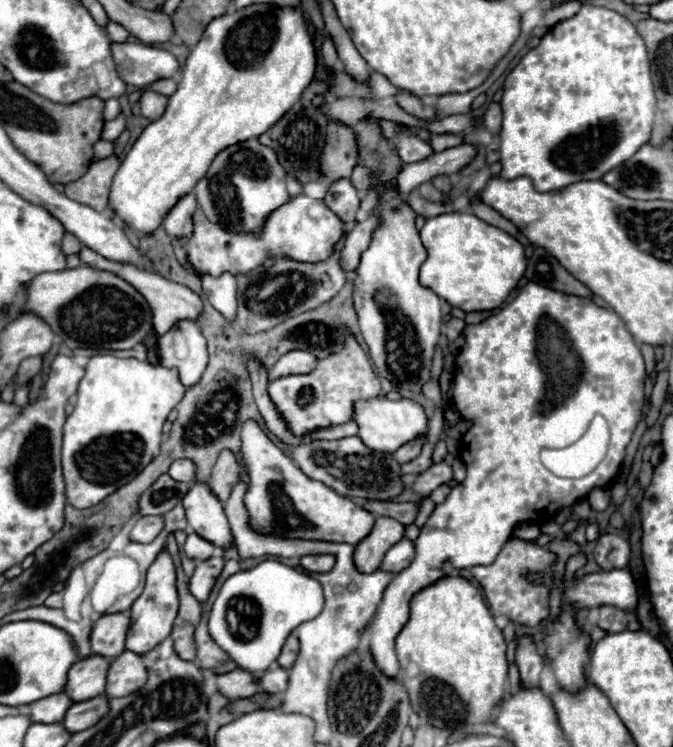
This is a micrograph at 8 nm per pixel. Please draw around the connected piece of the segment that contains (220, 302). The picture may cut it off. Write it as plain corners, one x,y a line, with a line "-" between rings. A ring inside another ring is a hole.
224,273
220,277
202,275
202,287
212,307
220,311
228,323
234,325
236,321
236,277
230,273

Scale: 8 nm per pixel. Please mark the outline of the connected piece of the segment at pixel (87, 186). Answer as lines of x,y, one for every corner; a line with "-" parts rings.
110,155
106,159
94,161
84,177
66,185
66,195
78,203
84,203
96,211
108,209
108,193
112,187
112,177
120,167
120,159

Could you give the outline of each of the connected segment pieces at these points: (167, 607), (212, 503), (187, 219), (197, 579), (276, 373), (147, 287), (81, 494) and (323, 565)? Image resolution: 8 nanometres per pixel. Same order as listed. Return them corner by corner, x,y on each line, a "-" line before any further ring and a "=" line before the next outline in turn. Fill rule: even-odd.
162,551
148,569
146,587
144,587
142,595
132,605
132,623
130,623
130,631
126,637
126,649
142,655
142,653
154,649
160,641
164,641
172,633
172,625
174,625
178,607
180,607
180,597
176,593
174,563
172,563
172,557
168,555
168,551
-
136,603
144,603
142,609
138,611
138,617
136,617
=
194,481
184,497
184,509
188,525
204,539
218,547
232,543
228,519
222,509
222,501
208,489
206,481
=
194,193
180,197
180,201
168,211
164,217
164,229
168,235
182,239
184,235
192,233
192,213
198,209
=
210,557
208,561
198,561
196,563
196,571
190,579
190,593
204,603
210,597
210,591
216,585
218,575
224,569
224,559
222,557
=
290,351
284,357
280,357
280,361
268,371
270,379
282,377
282,375
294,375
294,373
310,373
312,369
316,369
318,359
312,357
312,353
308,351
=
82,247
82,251
78,253
82,263
84,265
90,265
94,269
104,269
104,271
114,271
116,275
120,275
124,281
128,281
130,285
134,285
150,303
152,311
154,311
154,323
158,329
162,329
162,325
174,325
176,321
182,321
182,319
190,319
190,321
198,321
200,313
204,313
204,303
202,299
192,291
188,289
186,285
180,285
180,283
174,283
174,281
168,281
164,279
162,275
154,273
154,271
148,271
148,269
138,269
134,265
122,265
122,263
114,263
114,261
108,261
104,259
102,255
94,253
92,249
88,247
-
162,315
162,317
158,317
=
94,355
78,387
78,401
64,425
62,467
66,501
72,507
94,507
142,473
160,455
162,427
186,389
174,369
138,359
=
306,555
302,557
302,567
310,573
324,573
334,567
334,561
332,555

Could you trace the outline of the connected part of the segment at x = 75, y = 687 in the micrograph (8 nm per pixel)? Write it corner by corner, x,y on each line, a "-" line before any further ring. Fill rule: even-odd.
90,655
72,665
68,673
66,693
74,701
86,701
104,693
104,673
108,673
110,659

